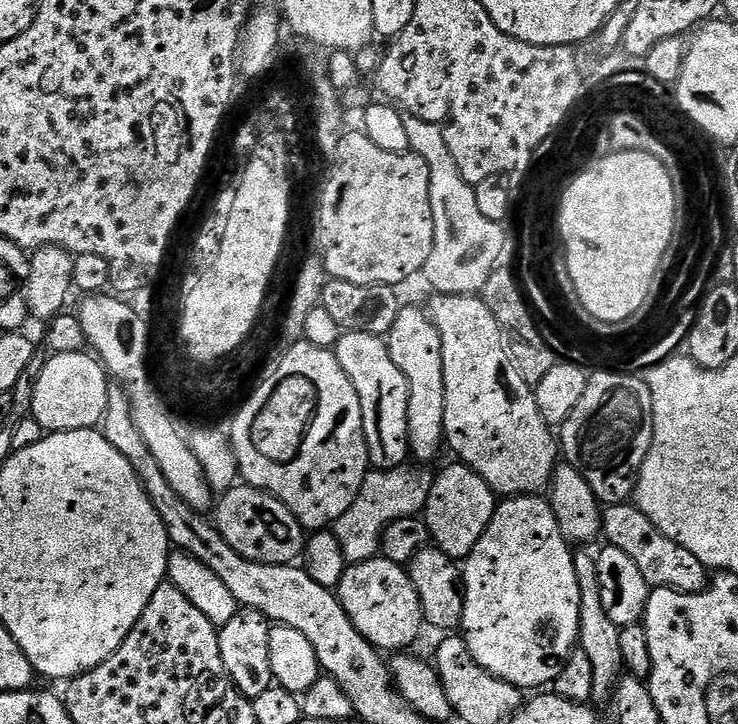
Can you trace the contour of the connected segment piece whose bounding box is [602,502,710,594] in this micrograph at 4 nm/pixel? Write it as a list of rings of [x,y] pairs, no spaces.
[[[635,503],[609,504],[602,512],[602,536],[611,547],[622,550],[638,566],[642,578],[646,578],[649,589],[669,588],[675,592],[694,594],[703,592],[710,583],[709,569],[705,568],[690,550],[678,546],[664,534],[644,514]]]

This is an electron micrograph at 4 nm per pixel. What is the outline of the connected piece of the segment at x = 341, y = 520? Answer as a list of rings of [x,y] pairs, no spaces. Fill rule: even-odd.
[[[369,471],[364,478],[364,487],[356,496],[356,501],[348,507],[346,514],[337,518],[334,533],[347,565],[377,559],[380,539],[384,537],[388,525],[407,516],[419,517],[423,513],[432,489],[433,477],[424,476],[419,480],[414,473],[408,471]]]

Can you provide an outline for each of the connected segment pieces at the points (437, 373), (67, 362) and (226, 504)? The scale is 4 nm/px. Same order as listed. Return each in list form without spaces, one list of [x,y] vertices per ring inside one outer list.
[[[401,307],[394,326],[387,334],[390,358],[408,383],[410,390],[410,414],[408,415],[408,451],[411,459],[428,464],[445,447],[444,415],[444,367],[442,366],[442,338],[425,309]]]
[[[87,351],[49,355],[33,388],[31,419],[37,420],[48,434],[96,428],[107,412],[109,387],[110,377],[95,355]]]
[[[233,486],[221,496],[224,497],[221,500],[219,497],[214,508],[214,524],[222,538],[245,560],[259,564],[291,564],[301,559],[306,532],[283,502],[251,486]]]

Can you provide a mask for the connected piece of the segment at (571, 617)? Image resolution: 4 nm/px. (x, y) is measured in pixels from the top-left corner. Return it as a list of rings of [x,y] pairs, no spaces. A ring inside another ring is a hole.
[[[514,496],[511,498],[504,498],[497,503],[496,513],[490,518],[490,522],[486,526],[486,530],[482,534],[482,538],[478,538],[478,542],[474,546],[474,550],[470,553],[468,557],[463,561],[462,564],[462,583],[463,583],[463,595],[464,595],[464,613],[462,614],[460,628],[462,629],[463,635],[466,637],[468,642],[468,652],[474,658],[474,662],[478,662],[478,666],[484,672],[489,672],[491,676],[496,680],[501,680],[507,684],[513,684],[514,687],[527,690],[527,688],[536,688],[532,690],[540,690],[543,684],[548,684],[548,686],[555,685],[558,674],[562,674],[564,669],[564,663],[568,661],[569,656],[572,655],[574,649],[577,647],[578,641],[580,639],[580,595],[578,594],[578,574],[576,573],[576,557],[574,555],[573,549],[570,547],[567,540],[562,538],[562,534],[558,530],[558,522],[554,518],[552,513],[552,505],[548,503],[547,499],[533,497],[533,496]]]

